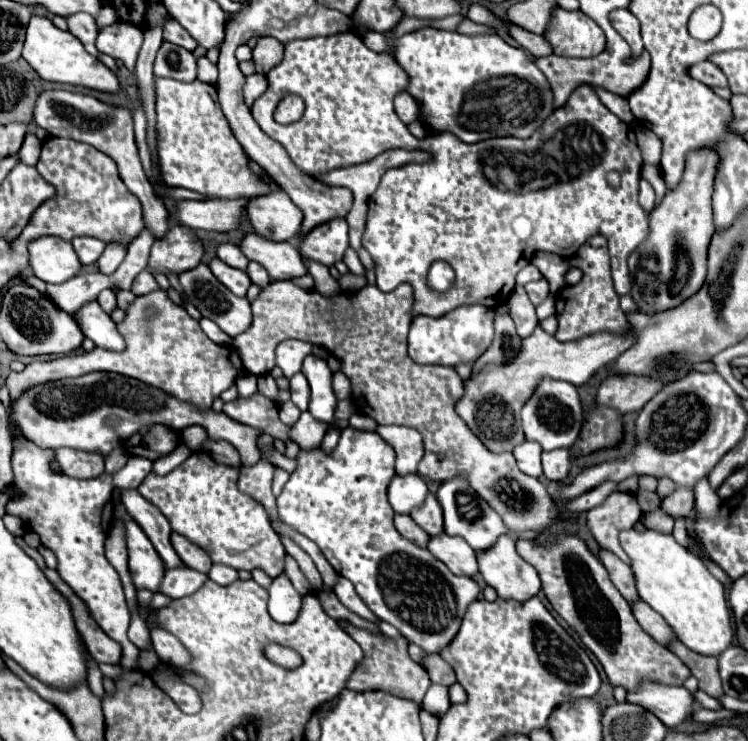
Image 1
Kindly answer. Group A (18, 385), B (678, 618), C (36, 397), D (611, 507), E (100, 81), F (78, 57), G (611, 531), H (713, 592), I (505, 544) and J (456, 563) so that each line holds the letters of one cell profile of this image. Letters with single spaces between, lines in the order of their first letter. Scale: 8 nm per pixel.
A
B H
C
D G
E F
I
J

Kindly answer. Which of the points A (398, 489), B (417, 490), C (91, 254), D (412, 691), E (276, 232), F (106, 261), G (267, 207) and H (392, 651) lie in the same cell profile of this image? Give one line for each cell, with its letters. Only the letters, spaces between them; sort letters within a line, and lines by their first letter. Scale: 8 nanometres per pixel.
A B
C
D H
E G
F

